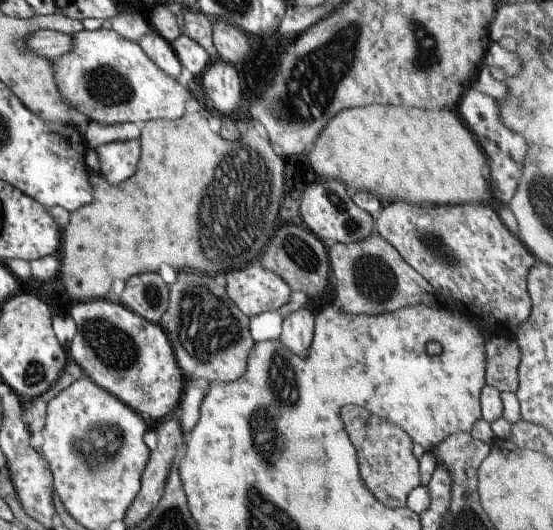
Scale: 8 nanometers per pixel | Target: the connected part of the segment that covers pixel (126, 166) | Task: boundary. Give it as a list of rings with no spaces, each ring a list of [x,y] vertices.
[[[140,140],[115,141],[97,148],[100,172],[107,182],[119,184],[135,174],[140,161]]]

